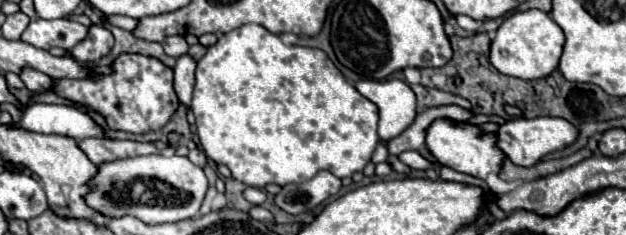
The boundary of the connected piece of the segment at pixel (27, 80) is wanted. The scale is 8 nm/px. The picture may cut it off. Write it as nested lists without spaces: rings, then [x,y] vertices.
[[[24,68],[24,72],[20,72],[20,78],[26,84],[26,88],[32,90],[32,92],[38,92],[38,90],[52,86],[52,78],[34,70],[34,68]]]

